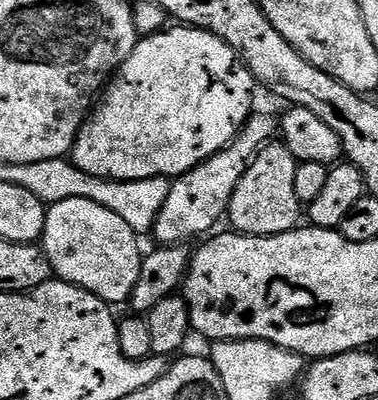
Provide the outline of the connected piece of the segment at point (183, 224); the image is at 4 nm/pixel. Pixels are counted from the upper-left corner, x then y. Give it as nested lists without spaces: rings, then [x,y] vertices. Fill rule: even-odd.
[[[251,116],[246,126],[238,132],[238,137],[222,152],[208,158],[192,171],[177,178],[171,184],[168,199],[164,199],[164,207],[156,219],[152,230],[159,246],[181,245],[190,243],[193,237],[201,238],[209,234],[218,220],[227,216],[230,200],[236,191],[236,183],[248,171],[248,167],[258,156],[258,152],[266,145],[271,144],[276,137],[276,121],[270,117]],[[207,232],[207,233],[206,233]],[[201,233],[206,233],[202,234]]]

